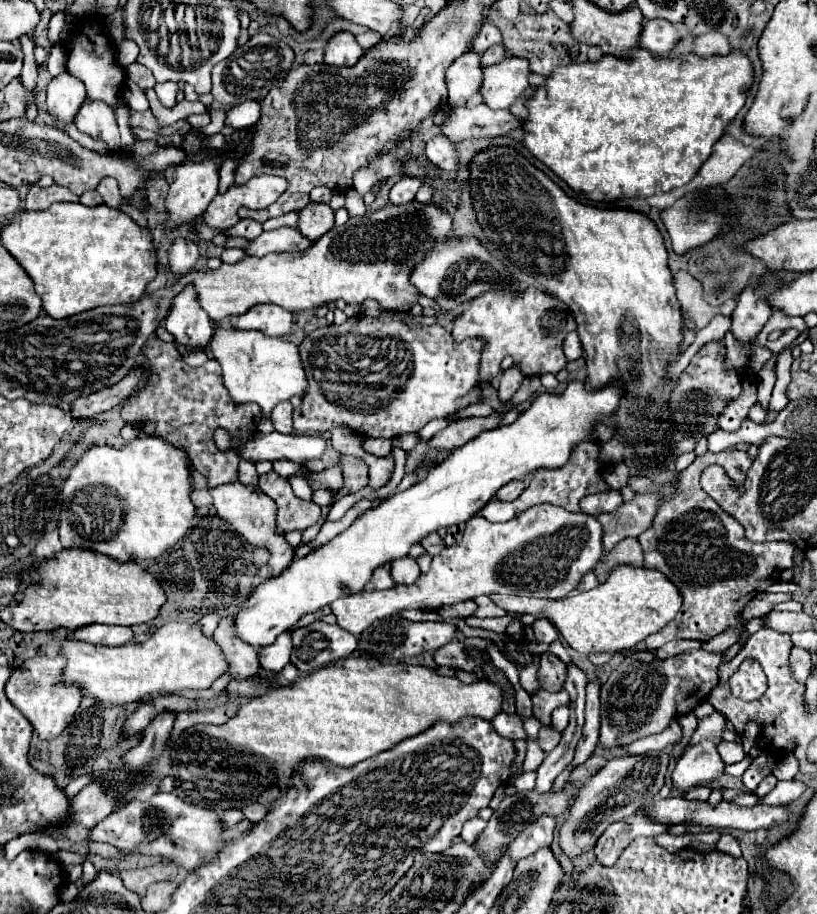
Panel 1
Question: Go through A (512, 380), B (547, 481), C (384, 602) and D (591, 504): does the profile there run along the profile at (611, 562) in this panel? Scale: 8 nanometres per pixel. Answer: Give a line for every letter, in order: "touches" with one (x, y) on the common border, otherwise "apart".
A: apart
B: apart
C: touches (598, 561)
D: apart

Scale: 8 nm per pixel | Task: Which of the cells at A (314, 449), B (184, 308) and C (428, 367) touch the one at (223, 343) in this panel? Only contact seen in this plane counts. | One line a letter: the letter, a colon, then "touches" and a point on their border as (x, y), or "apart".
A: touches (264, 435)
B: touches (211, 336)
C: touches (304, 371)

